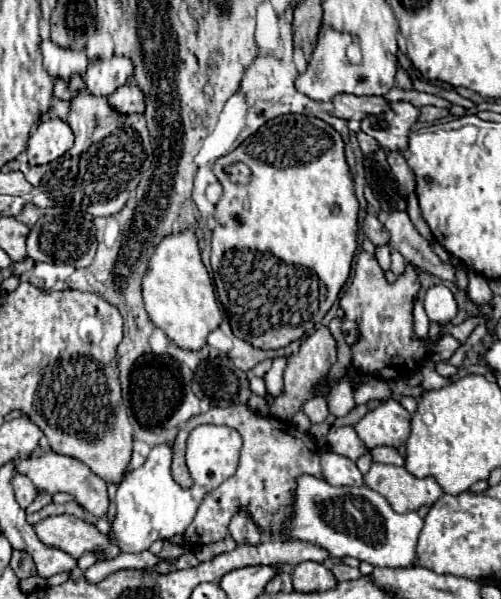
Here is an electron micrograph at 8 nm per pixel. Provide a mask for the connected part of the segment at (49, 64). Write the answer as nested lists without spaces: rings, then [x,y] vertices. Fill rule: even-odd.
[[[44,22],[40,26],[40,52],[44,60],[44,68],[52,78],[62,78],[68,80],[72,74],[82,74],[90,60],[86,58],[84,50],[72,52],[68,48],[60,48],[50,40],[50,32],[44,28]]]

